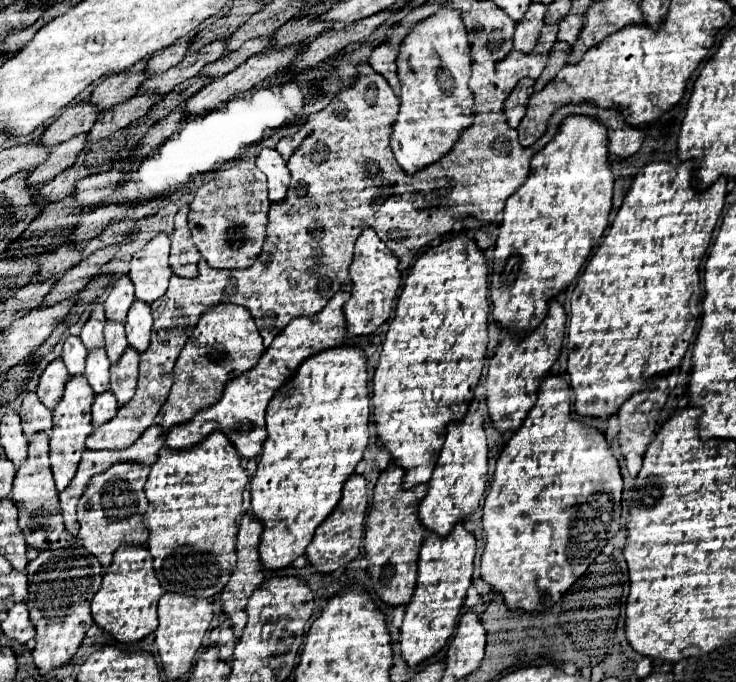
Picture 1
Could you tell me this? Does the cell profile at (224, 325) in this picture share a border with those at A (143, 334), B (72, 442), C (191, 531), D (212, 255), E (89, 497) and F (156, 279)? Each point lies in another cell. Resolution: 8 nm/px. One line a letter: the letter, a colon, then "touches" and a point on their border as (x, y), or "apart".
A: apart
B: touches (75, 473)
C: touches (158, 456)
D: apart
E: touches (101, 473)
F: apart

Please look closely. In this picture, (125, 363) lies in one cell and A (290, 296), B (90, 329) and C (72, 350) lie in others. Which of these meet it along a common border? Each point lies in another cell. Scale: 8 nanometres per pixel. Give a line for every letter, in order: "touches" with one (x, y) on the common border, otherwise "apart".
A: touches (137, 381)
B: apart
C: apart

